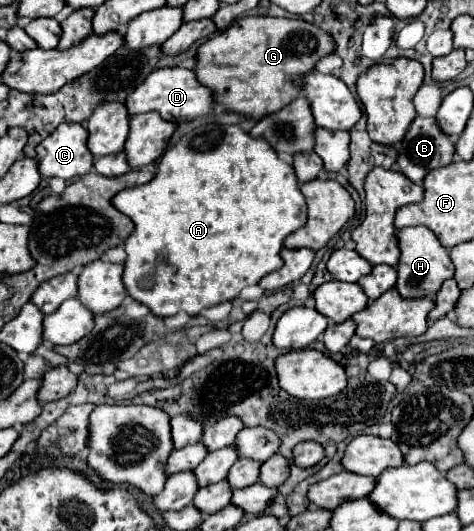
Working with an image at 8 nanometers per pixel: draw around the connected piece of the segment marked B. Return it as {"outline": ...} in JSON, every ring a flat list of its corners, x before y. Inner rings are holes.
{"outline":[[416,117,402,141,398,165,402,173,418,183,432,169,444,167,454,159,452,139,440,131,434,117]]}

